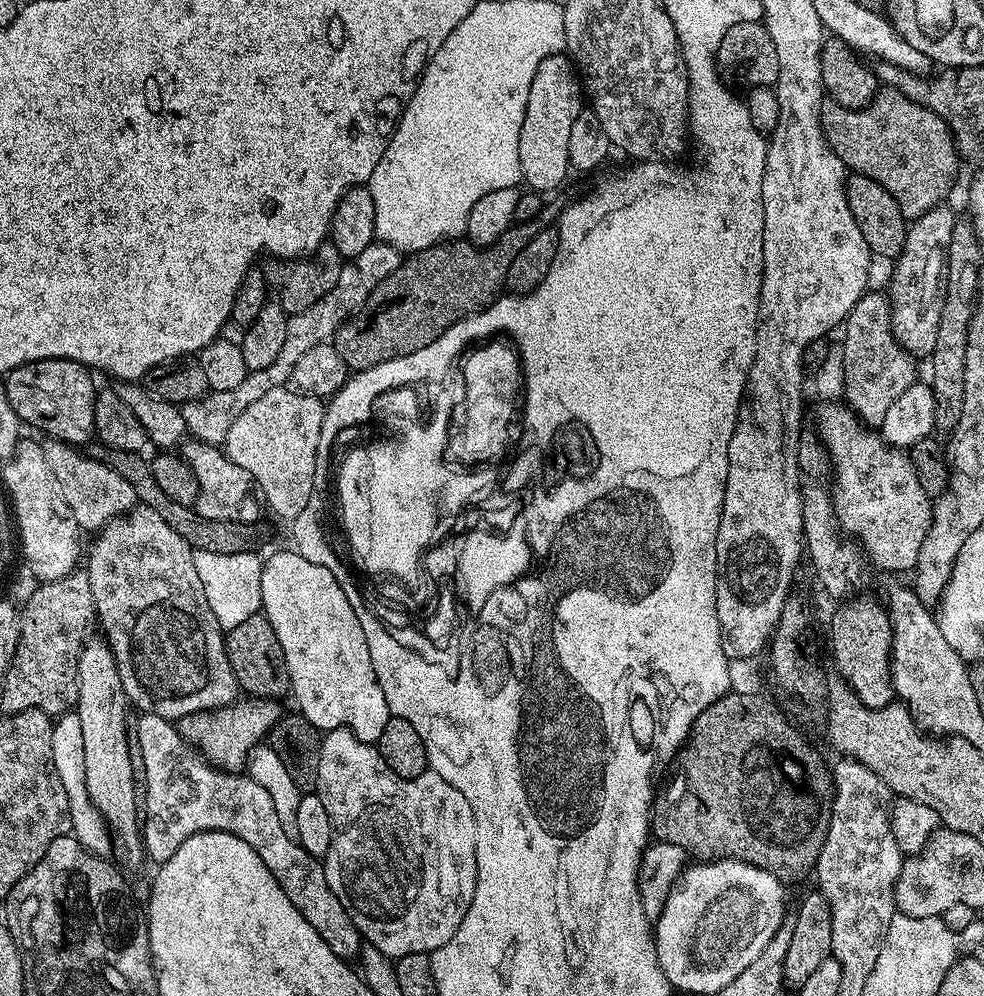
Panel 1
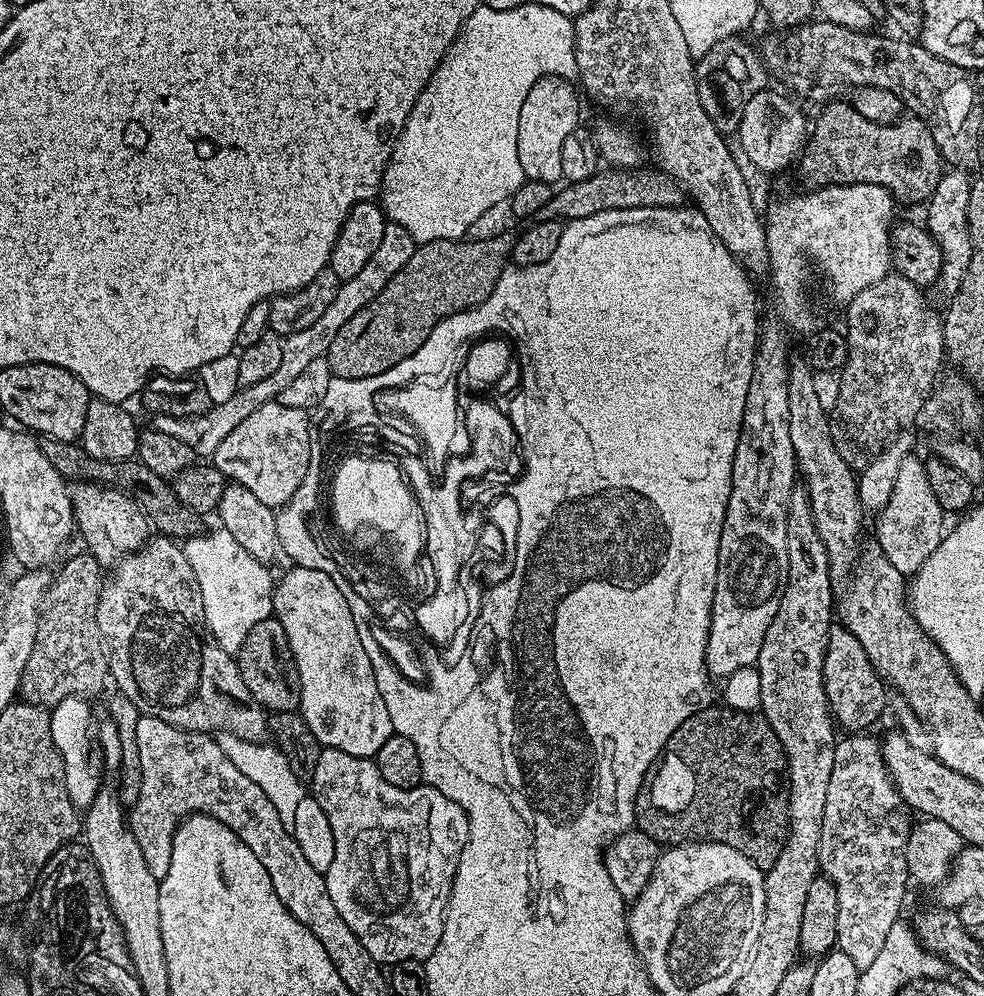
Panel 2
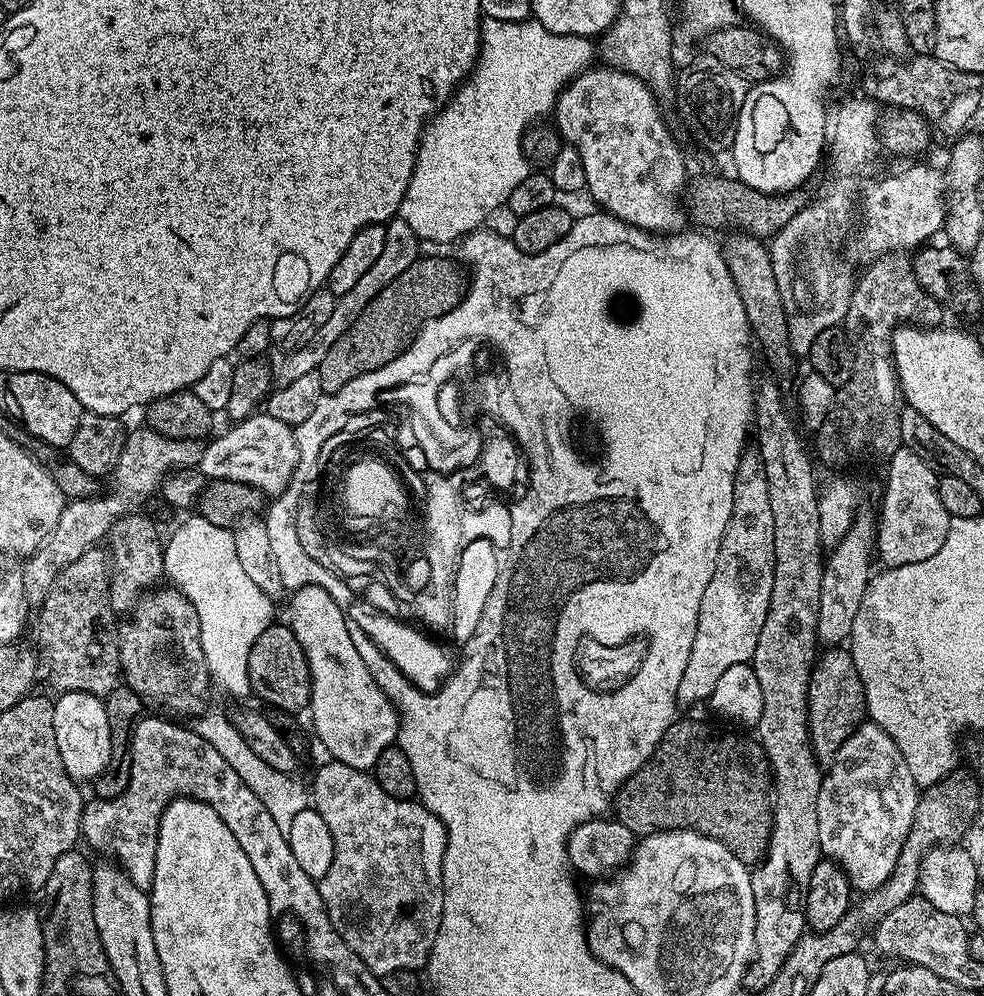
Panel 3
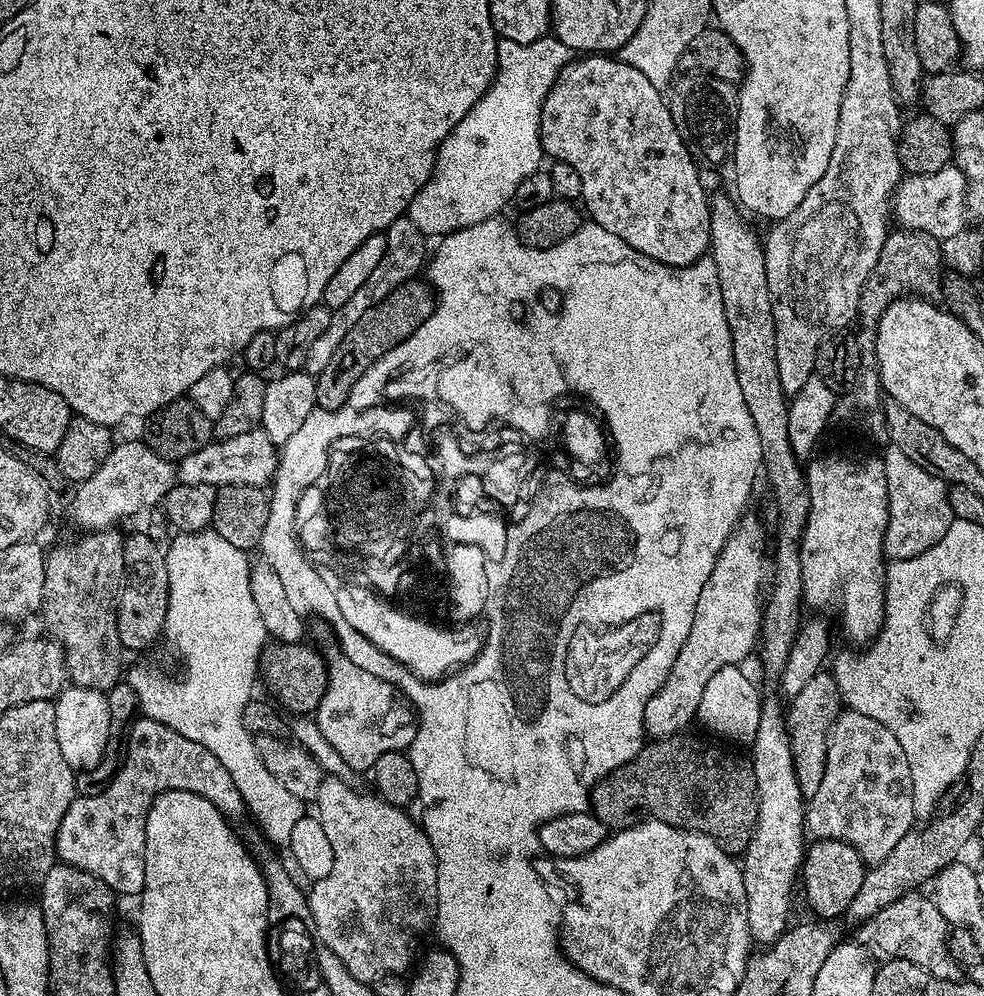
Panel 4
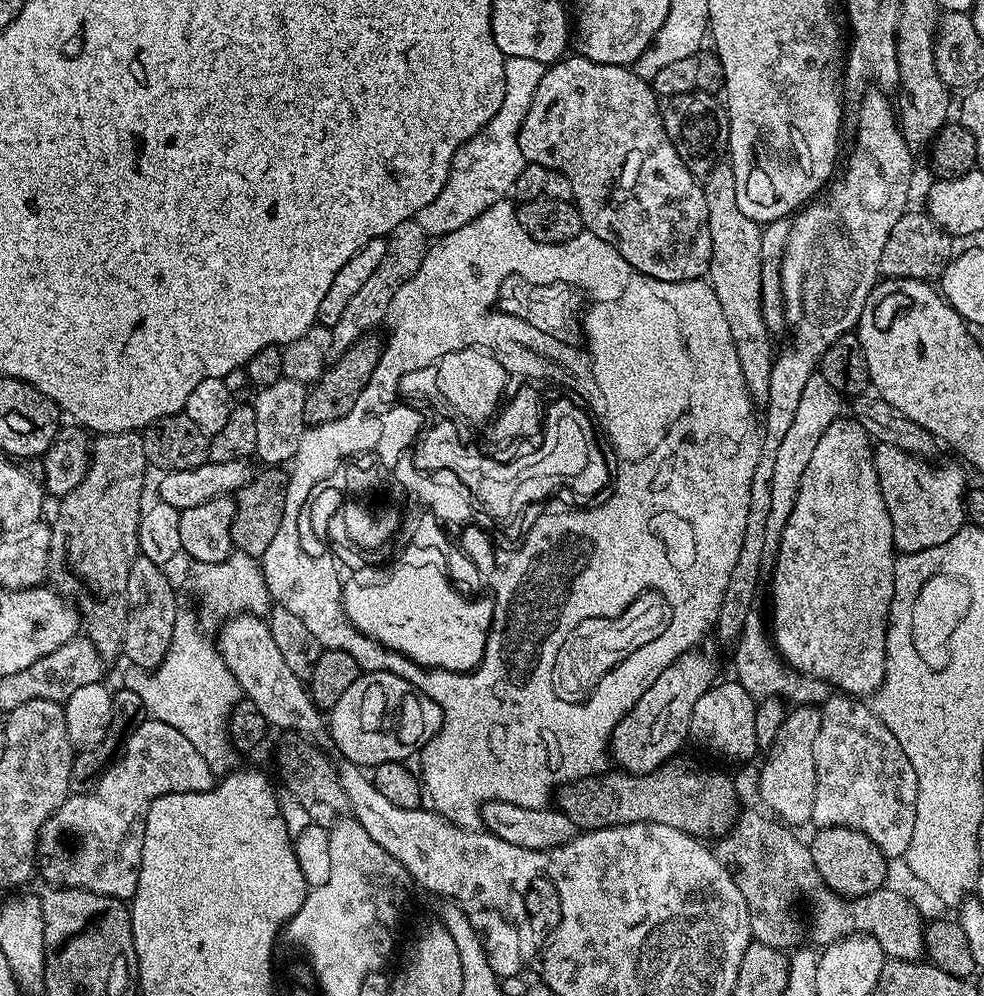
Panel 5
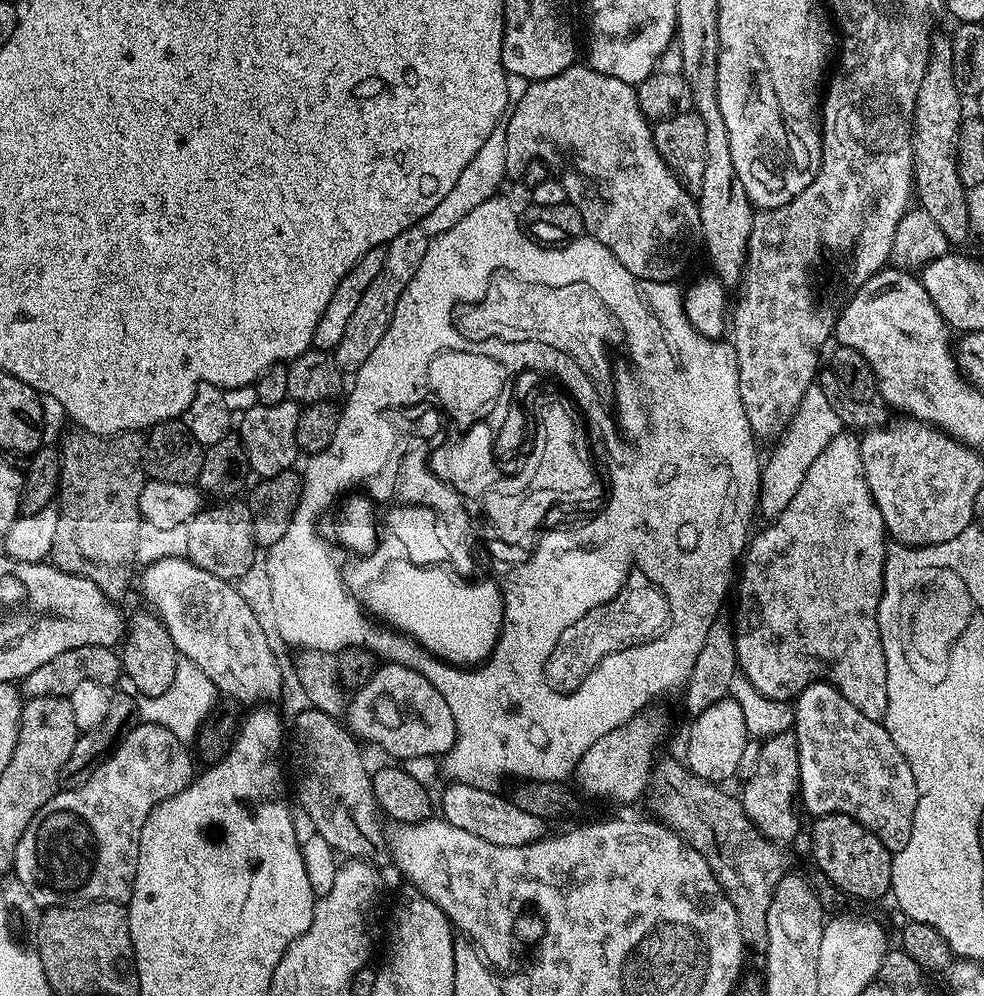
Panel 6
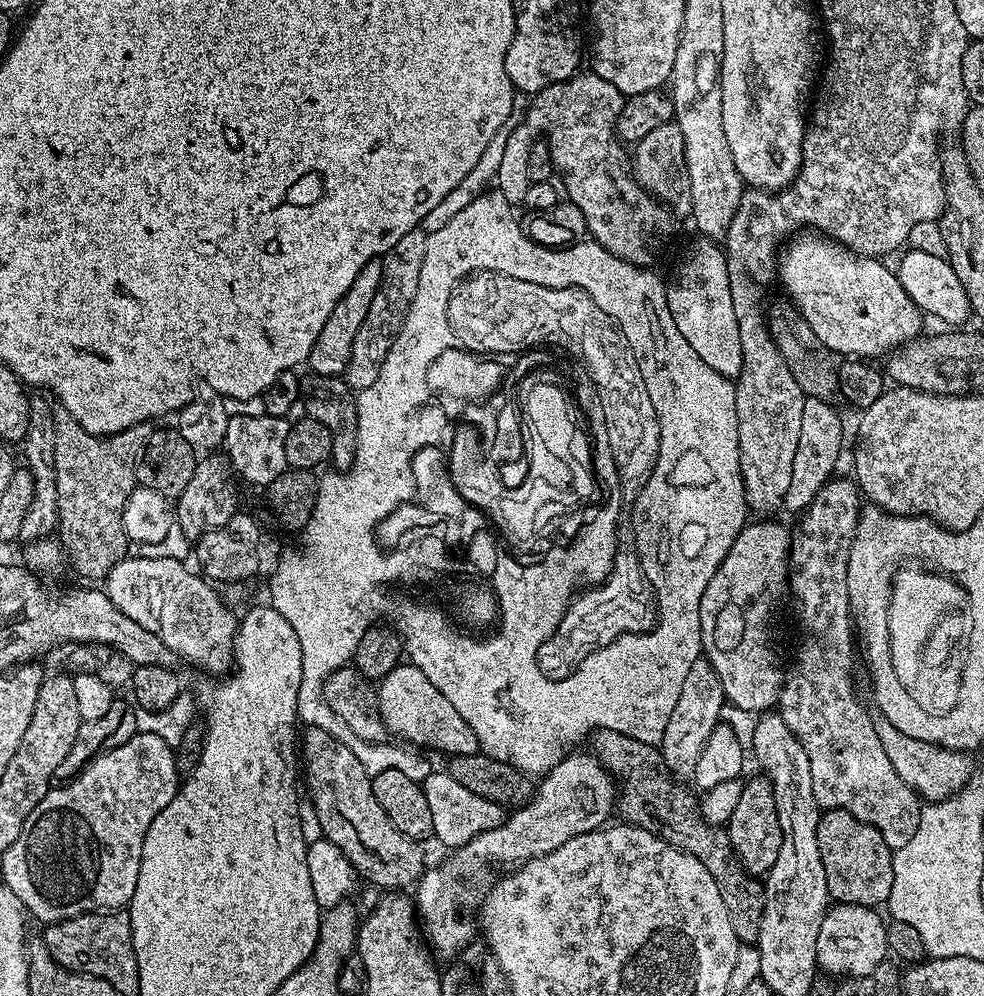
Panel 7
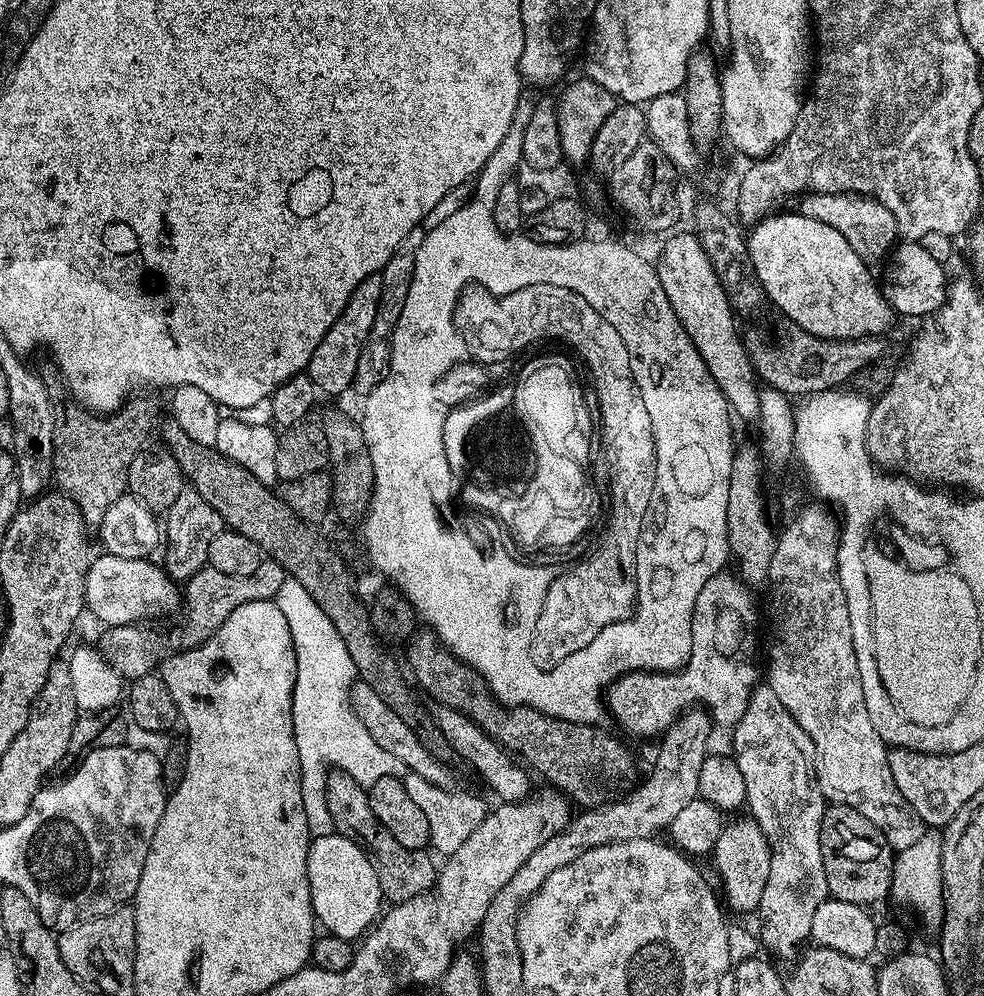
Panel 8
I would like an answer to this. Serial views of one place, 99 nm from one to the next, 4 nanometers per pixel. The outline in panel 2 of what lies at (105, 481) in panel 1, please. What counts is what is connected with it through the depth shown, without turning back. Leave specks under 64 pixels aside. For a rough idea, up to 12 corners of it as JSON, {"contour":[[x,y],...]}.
{"contour":[[119,488],[71,489],[87,555],[115,566],[139,553],[150,525]]}

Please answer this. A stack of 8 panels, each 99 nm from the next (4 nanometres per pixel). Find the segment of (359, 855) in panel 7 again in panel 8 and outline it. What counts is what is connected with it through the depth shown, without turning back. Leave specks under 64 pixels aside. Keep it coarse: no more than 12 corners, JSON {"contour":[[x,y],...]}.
{"contour":[[329,771],[333,829],[372,857],[389,901],[436,887],[437,861],[374,818],[365,785]]}

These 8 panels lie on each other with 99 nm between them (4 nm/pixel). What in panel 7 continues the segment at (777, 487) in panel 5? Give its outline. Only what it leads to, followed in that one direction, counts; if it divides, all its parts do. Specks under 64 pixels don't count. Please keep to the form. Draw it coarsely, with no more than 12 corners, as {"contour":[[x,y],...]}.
{"contour":[[805,399],[783,511],[803,513],[833,479],[844,424]]}

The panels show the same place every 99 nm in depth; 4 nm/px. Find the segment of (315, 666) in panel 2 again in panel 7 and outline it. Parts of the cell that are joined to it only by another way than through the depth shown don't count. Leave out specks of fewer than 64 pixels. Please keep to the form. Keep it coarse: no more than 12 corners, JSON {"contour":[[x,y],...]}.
{"contour":[[410,662],[375,689],[380,717],[448,756],[480,743],[450,698]]}

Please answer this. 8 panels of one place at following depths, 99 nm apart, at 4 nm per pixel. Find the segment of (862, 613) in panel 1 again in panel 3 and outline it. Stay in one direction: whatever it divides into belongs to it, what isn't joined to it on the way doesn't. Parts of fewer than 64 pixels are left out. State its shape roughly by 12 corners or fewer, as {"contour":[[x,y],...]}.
{"contour":[[847,647],[808,678],[808,739],[821,765],[865,719]]}

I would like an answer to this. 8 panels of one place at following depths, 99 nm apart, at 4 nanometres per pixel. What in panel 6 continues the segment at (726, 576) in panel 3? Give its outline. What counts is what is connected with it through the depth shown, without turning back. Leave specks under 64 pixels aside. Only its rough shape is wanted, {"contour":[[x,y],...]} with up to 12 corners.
{"contour":[[660,716],[610,730],[578,762],[588,796],[632,804],[645,795]]}

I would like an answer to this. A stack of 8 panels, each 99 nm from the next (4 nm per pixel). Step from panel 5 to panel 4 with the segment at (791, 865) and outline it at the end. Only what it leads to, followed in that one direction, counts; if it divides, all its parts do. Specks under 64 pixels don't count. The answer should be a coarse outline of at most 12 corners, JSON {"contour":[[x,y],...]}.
{"contour":[[913,890],[855,929],[873,960],[962,969],[935,899]]}

